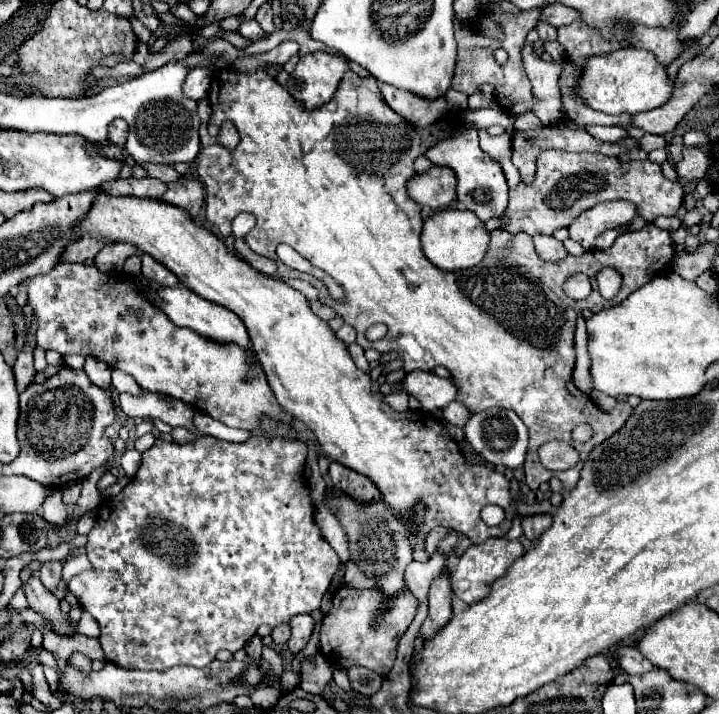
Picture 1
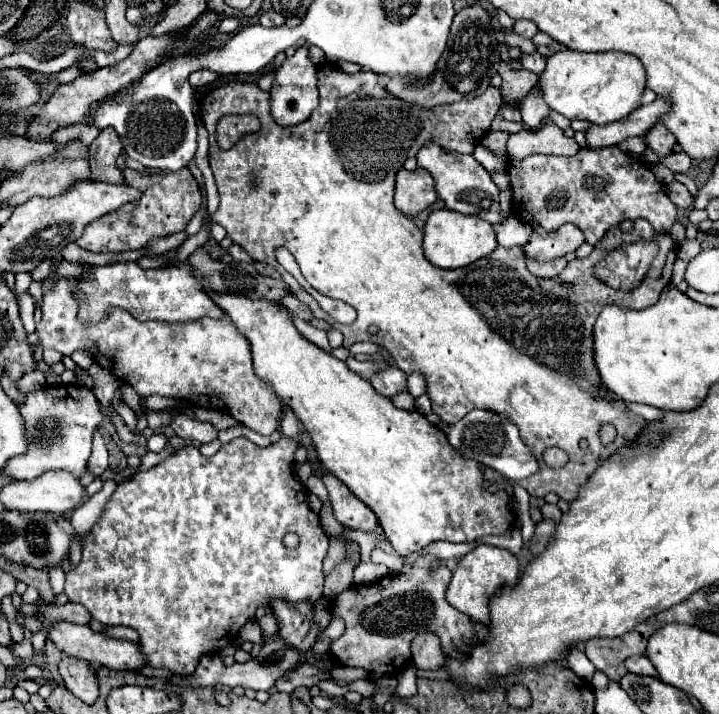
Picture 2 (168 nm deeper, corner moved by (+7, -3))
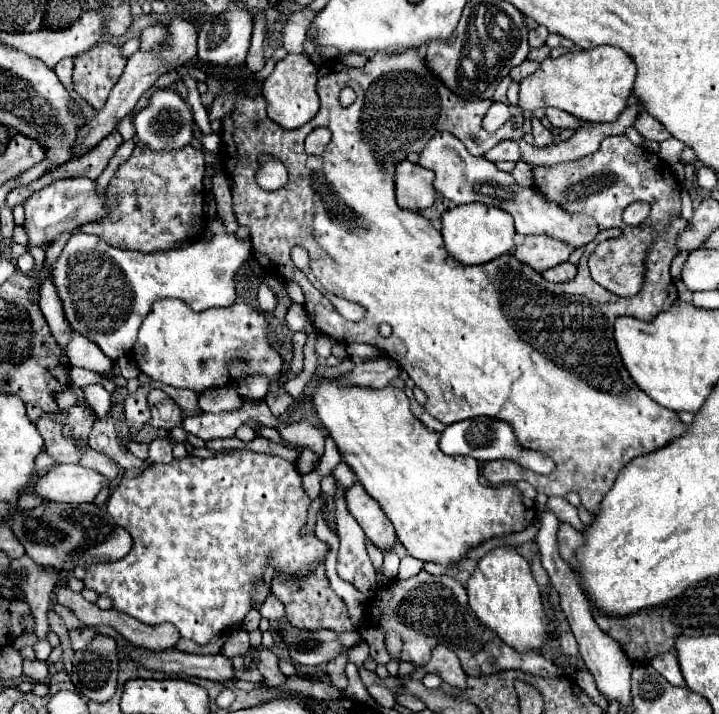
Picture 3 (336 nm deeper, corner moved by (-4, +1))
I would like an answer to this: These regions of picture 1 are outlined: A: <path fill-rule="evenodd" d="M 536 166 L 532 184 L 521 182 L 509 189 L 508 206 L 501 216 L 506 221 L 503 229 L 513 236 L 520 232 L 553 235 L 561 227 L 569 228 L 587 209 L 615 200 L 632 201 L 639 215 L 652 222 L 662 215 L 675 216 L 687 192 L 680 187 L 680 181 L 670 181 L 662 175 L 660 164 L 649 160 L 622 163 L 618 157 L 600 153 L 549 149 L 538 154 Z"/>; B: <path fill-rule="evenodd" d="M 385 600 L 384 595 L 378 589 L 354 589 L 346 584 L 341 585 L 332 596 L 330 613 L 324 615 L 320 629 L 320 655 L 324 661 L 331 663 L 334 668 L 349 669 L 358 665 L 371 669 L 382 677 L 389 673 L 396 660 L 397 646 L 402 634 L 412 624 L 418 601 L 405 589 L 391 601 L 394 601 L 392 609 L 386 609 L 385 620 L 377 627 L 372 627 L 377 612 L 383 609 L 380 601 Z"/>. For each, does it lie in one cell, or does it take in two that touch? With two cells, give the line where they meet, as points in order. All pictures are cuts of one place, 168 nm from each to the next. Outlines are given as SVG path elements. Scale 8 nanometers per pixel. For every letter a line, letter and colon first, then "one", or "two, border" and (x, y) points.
A: one
B: one

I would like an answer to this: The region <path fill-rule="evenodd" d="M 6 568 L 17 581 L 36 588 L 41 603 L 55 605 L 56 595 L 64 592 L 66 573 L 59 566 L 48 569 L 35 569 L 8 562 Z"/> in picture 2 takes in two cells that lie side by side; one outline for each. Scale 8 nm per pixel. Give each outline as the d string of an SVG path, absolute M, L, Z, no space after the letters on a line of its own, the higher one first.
M8 562L6 568L17 581L36 588L41 603L55 605L55 598L57 596L52 590L48 569L35 569L13 562Z
M59 566L48 568L50 584L54 594L58 595L64 592L66 573Z

